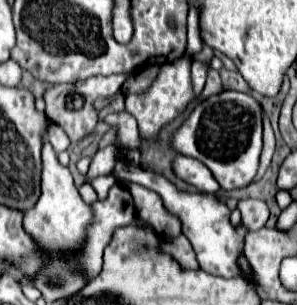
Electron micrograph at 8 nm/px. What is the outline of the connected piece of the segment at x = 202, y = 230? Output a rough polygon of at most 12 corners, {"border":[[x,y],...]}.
{"border":[[116,162],[112,176],[162,196],[204,272],[234,278],[246,230],[214,194]]}

